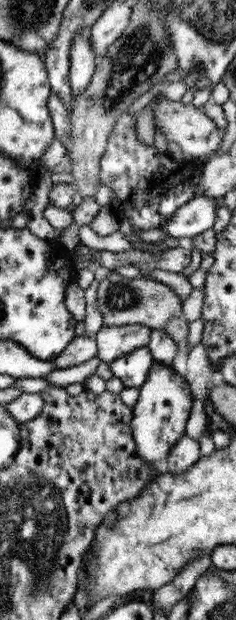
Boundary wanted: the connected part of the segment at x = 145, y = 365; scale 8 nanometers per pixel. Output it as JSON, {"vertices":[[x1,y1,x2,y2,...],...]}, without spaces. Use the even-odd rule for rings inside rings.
{"vertices":[[144,346,109,363,115,378,119,378,125,387,140,388,148,377,152,367,150,350]]}

